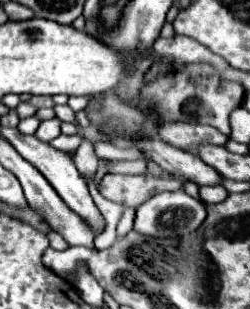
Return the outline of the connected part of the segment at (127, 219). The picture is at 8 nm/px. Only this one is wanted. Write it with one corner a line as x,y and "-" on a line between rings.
126,207
124,209
124,215
122,215
122,219
120,219
120,223
118,223
118,237
122,237
124,233
128,233
130,229
132,229
132,225
134,225
134,217
136,217
136,209
132,209
132,207

